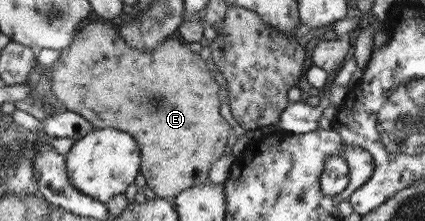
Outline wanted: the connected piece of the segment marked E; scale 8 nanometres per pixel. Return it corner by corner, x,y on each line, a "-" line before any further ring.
99,20
88,21
86,25
79,27
71,35
71,44
66,49
60,51
57,60
50,66
50,75
48,77
50,78
51,94
61,101
61,106
64,109
83,117
94,128
122,130
125,133
129,133
135,139
137,147
139,147
139,153
141,153
141,162
139,162
140,174
143,175
146,186
153,190
156,198
171,200
185,189
203,184
206,181
207,174
209,174
211,163
219,159
228,150
226,143
231,128
219,114
219,106
223,101
217,96
219,85
213,81
209,69
205,67
204,61
197,53
192,53
188,49
188,43
180,37
165,39
153,51
141,50
139,47
129,48
125,41
123,41
123,37
119,37
117,26
110,26
109,24
99,22

